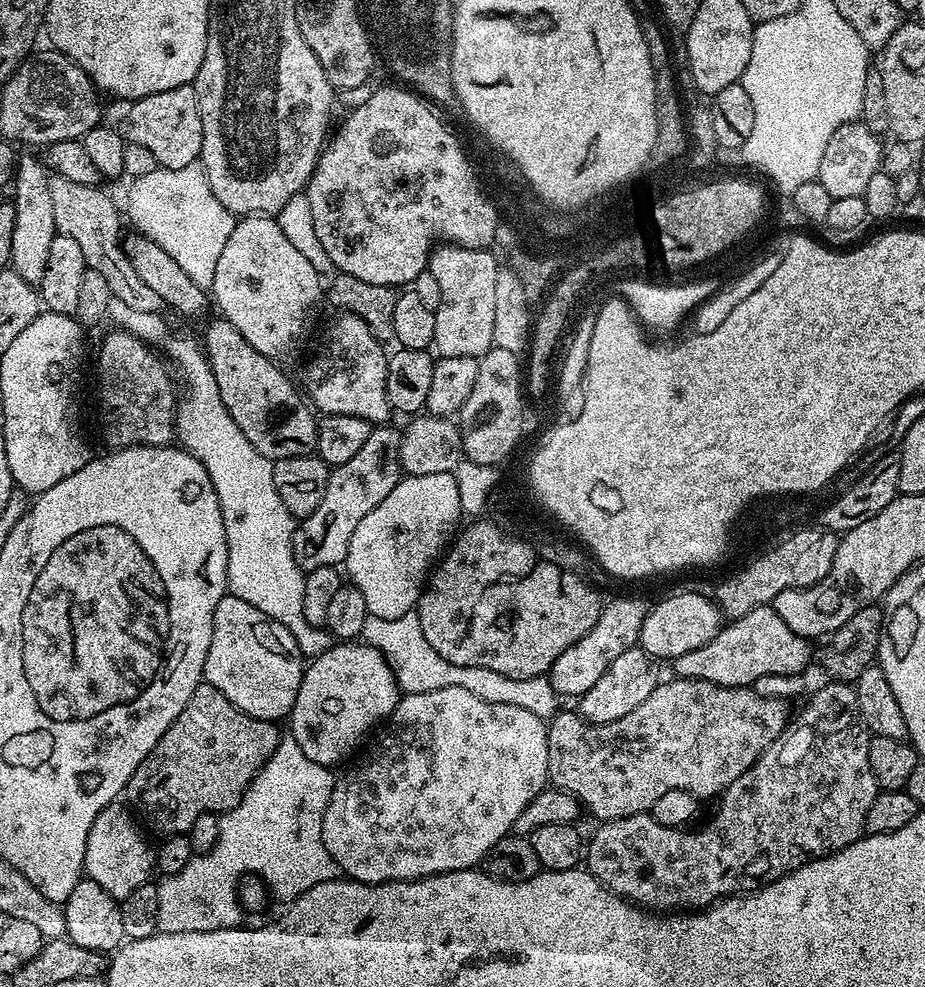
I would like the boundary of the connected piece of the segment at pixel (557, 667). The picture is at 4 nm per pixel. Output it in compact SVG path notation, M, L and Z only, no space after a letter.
M620 596L617 600L612 600L603 605L600 610L600 617L595 626L589 630L585 636L578 638L574 646L570 646L554 658L551 670L546 673L548 681L554 686L554 690L561 698L579 698L606 674L610 662L618 658L618 654L637 647L642 630L642 622L646 618L649 605L643 604L636 596Z

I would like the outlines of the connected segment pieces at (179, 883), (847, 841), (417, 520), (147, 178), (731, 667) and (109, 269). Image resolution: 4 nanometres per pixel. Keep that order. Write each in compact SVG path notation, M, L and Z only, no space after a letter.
M291 734L281 735L280 745L274 750L274 754L262 766L262 770L252 780L252 785L244 792L244 797L240 800L237 808L230 809L229 812L220 816L220 834L218 842L214 846L214 850L210 850L204 856L193 855L190 862L186 862L183 870L178 870L178 874L173 876L165 876L156 884L158 890L158 929L165 932L205 932L206 930L214 930L215 928L239 928L241 927L242 918L245 919L246 913L240 906L238 893L240 891L240 882L245 878L259 878L263 880L265 888L273 897L276 896L283 902L291 902L297 900L302 894L306 894L306 890L310 890L312 886L318 886L327 880L335 880L338 876L338 869L334 858L330 858L330 850L326 850L323 842L323 819L326 818L326 808L330 802L330 794L332 793L332 785L334 783L334 772L329 765L313 762L311 758L306 758L302 746L298 746L298 742Z
M828 682L832 684L828 684L825 688L820 688L816 693L813 694L812 697L809 695L807 697L808 705L805 706L804 709L801 710L800 713L793 715L791 719L788 721L788 725L784 727L784 732L778 737L774 742L770 742L770 746L767 748L763 754L761 754L758 759L754 762L754 766L750 766L750 770L746 770L746 774L742 774L739 778L731 784L722 794L722 799L719 801L720 809L716 812L716 817L713 818L712 821L709 822L708 825L705 826L701 832L688 832L692 830L685 830L684 828L671 828L670 826L662 826L662 822L658 822L655 820L647 812L639 812L638 814L634 814L633 816L627 816L626 818L618 818L617 820L606 820L603 821L599 825L600 829L597 830L596 833L593 834L592 840L587 841L586 844L586 867L589 872L591 872L594 878L598 878L598 882L602 882L608 887L611 892L614 893L615 896L620 896L623 900L631 900L633 904L645 909L651 910L657 914L672 914L677 910L699 910L701 908L707 908L709 904L715 904L718 900L723 900L726 896L738 896L741 894L747 894L749 892L755 892L757 888L762 888L764 885L769 884L770 882L774 882L778 878L782 878L787 872L793 872L795 868L801 868L806 862L810 862L811 860L817 860L818 858L822 858L823 856L828 856L832 852L837 852L838 850L842 850L846 846L850 846L854 843L855 840L859 840L861 836L865 835L864 831L864 823L866 822L866 818L870 814L870 806L874 806L874 798L878 794L878 789L876 787L876 779L874 778L874 770L870 770L870 750L868 749L868 742L870 739L870 733L867 726L864 725L864 719L862 718L862 714L858 710L858 698L856 697L855 687L851 683L848 682Z
M453 473L405 475L397 479L394 490L390 490L390 494L386 494L386 498L382 498L382 502L378 502L378 506L374 506L374 510L370 510L370 514L366 514L362 522L358 522L358 530L354 530L354 538L350 538L346 561L347 579L355 588L362 590L369 617L393 620L402 618L415 609L430 575L430 569L437 557L449 547L459 520L462 520L462 513L458 502L458 482Z
M199 163L191 164L185 168L178 170L170 170L169 168L157 167L150 174L142 174L135 177L131 181L132 184L128 188L128 212L126 208L126 216L132 219L131 227L135 231L141 232L146 238L150 238L162 246L162 250L166 250L166 254L170 254L170 258L174 258L174 262L178 262L178 266L182 266L182 270L186 270L186 274L190 274L190 278L194 278L194 282L198 282L198 286L202 286L206 290L211 289L214 282L214 270L218 267L218 258L222 258L222 249L226 246L226 241L237 231L238 220L233 216L230 210L226 210L226 206L222 206L222 202L218 202L218 198L214 198L214 190L210 190L210 182L206 178L203 167Z
M765 606L750 610L750 614L742 614L742 618L737 620L728 620L720 629L720 633L714 638L710 638L710 642L706 642L706 646L698 646L698 650L690 650L690 654L682 654L671 661L670 668L673 668L677 677L685 680L705 680L706 682L714 682L718 686L730 686L731 688L747 688L754 682L758 682L758 678L766 678L767 675L782 676L798 676L805 670L804 667L808 663L813 663L814 648L812 648L807 639L798 634L794 634L794 630L790 630L790 626L786 626L786 622L782 622L779 611L775 607Z
M53 175L50 179L50 198L54 201L54 226L56 227L57 233L62 236L69 236L74 238L74 242L78 242L79 248L82 250L82 258L86 258L89 268L98 270L98 274L102 274L102 278L106 278L106 283L110 285L110 290L112 291L113 297L119 303L125 304L128 308L132 309L133 312L137 314L156 314L159 313L165 307L162 302L162 298L158 294L154 294L154 290L150 290L150 286L146 286L146 282L142 282L142 278L137 272L134 271L134 266L130 266L130 258L126 258L124 253L124 245L122 243L122 231L120 232L120 216L122 220L122 212L116 209L116 204L103 192L103 187L100 186L82 186L78 182L70 182L70 178L62 178L61 176Z

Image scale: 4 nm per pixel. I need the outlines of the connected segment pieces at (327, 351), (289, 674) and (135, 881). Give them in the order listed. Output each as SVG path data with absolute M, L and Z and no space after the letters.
M340 314L336 321L329 326L324 332L324 341L316 348L316 353L308 360L308 392L306 388L306 396L310 401L311 407L315 409L317 413L329 416L330 414L350 414L354 418L362 418L368 424L373 426L384 426L389 423L388 420L391 416L394 416L394 409L390 406L390 398L386 394L386 370L388 369L388 357L389 353L384 352L385 345L381 342L375 334L370 330L370 326L366 326L366 322L362 322L362 318L353 316L351 314Z
M225 594L218 602L214 610L214 626L210 638L210 650L206 650L206 662L204 663L204 680L214 686L238 710L250 714L259 720L280 722L291 713L294 702L298 698L298 686L302 686L306 657L300 652L298 642L282 622L274 622L262 610L254 610L250 602L242 602L242 598L231 594Z
M112 801L95 818L87 839L85 875L118 901L125 900L138 886L146 884L156 868L155 849L137 821L135 813L123 801Z

